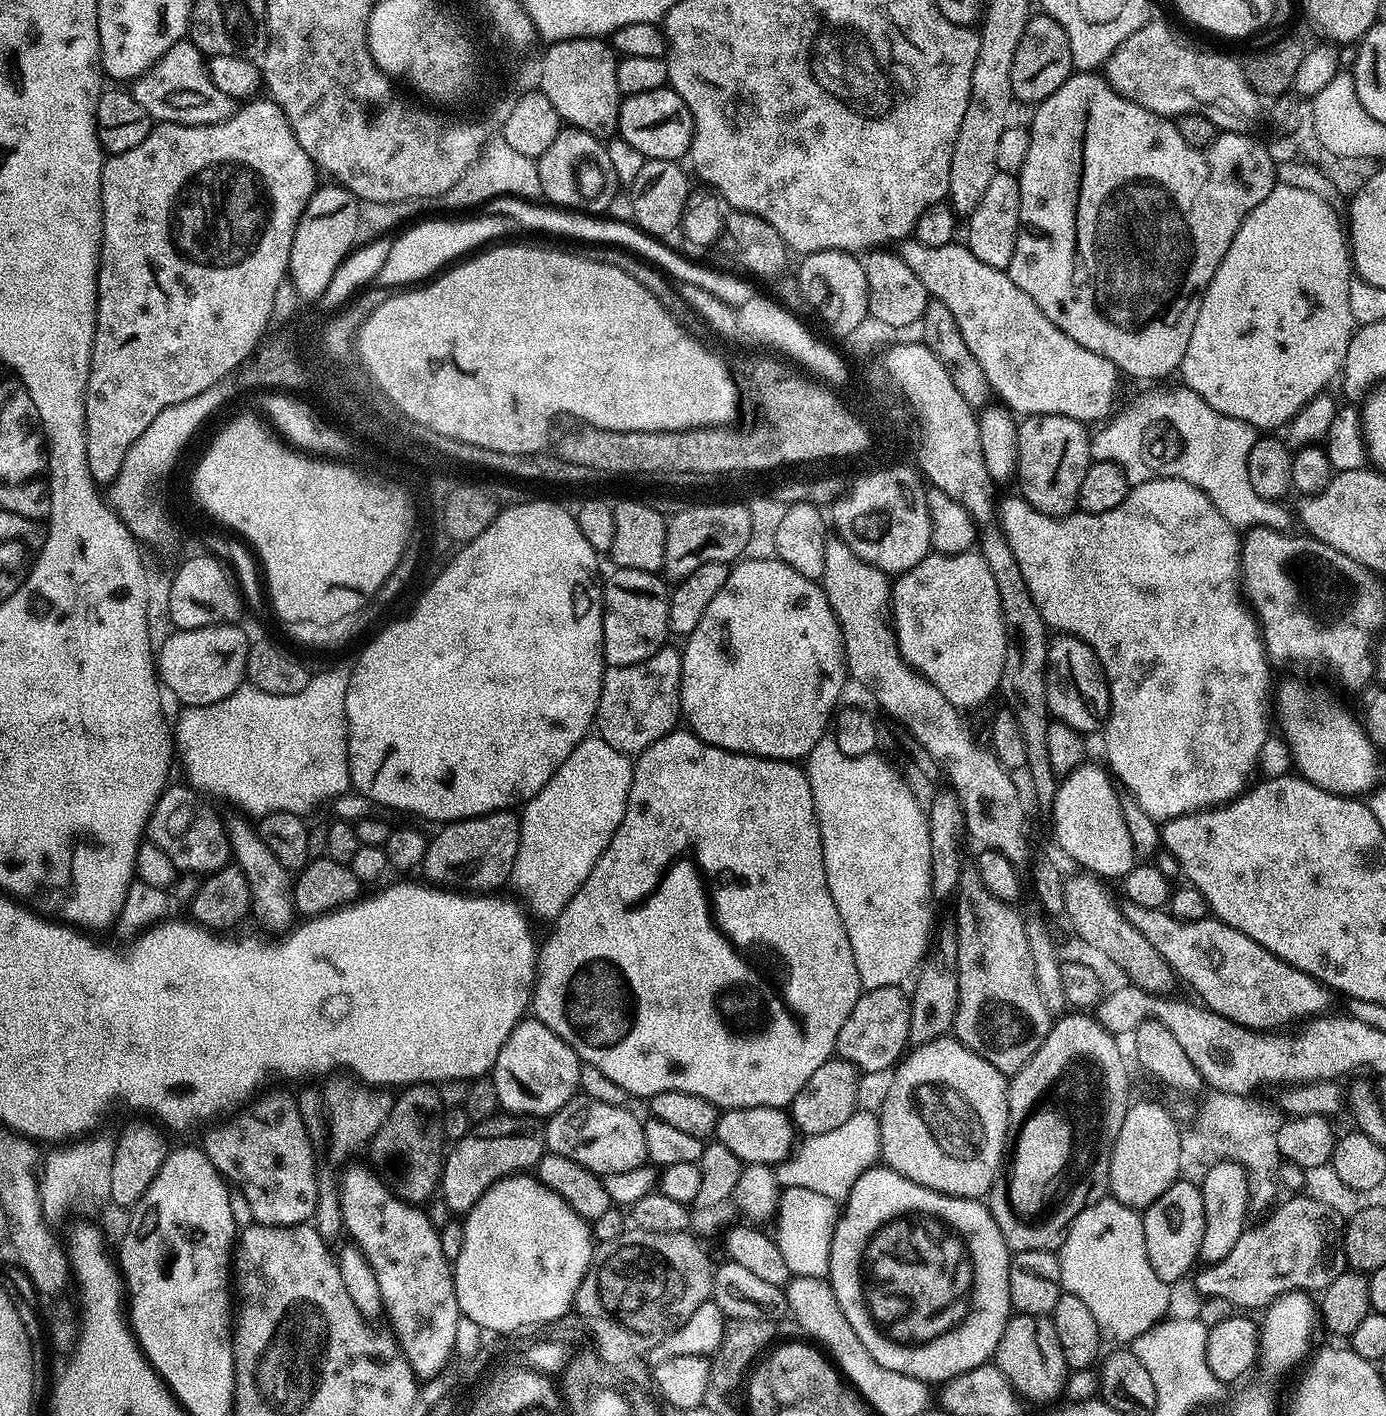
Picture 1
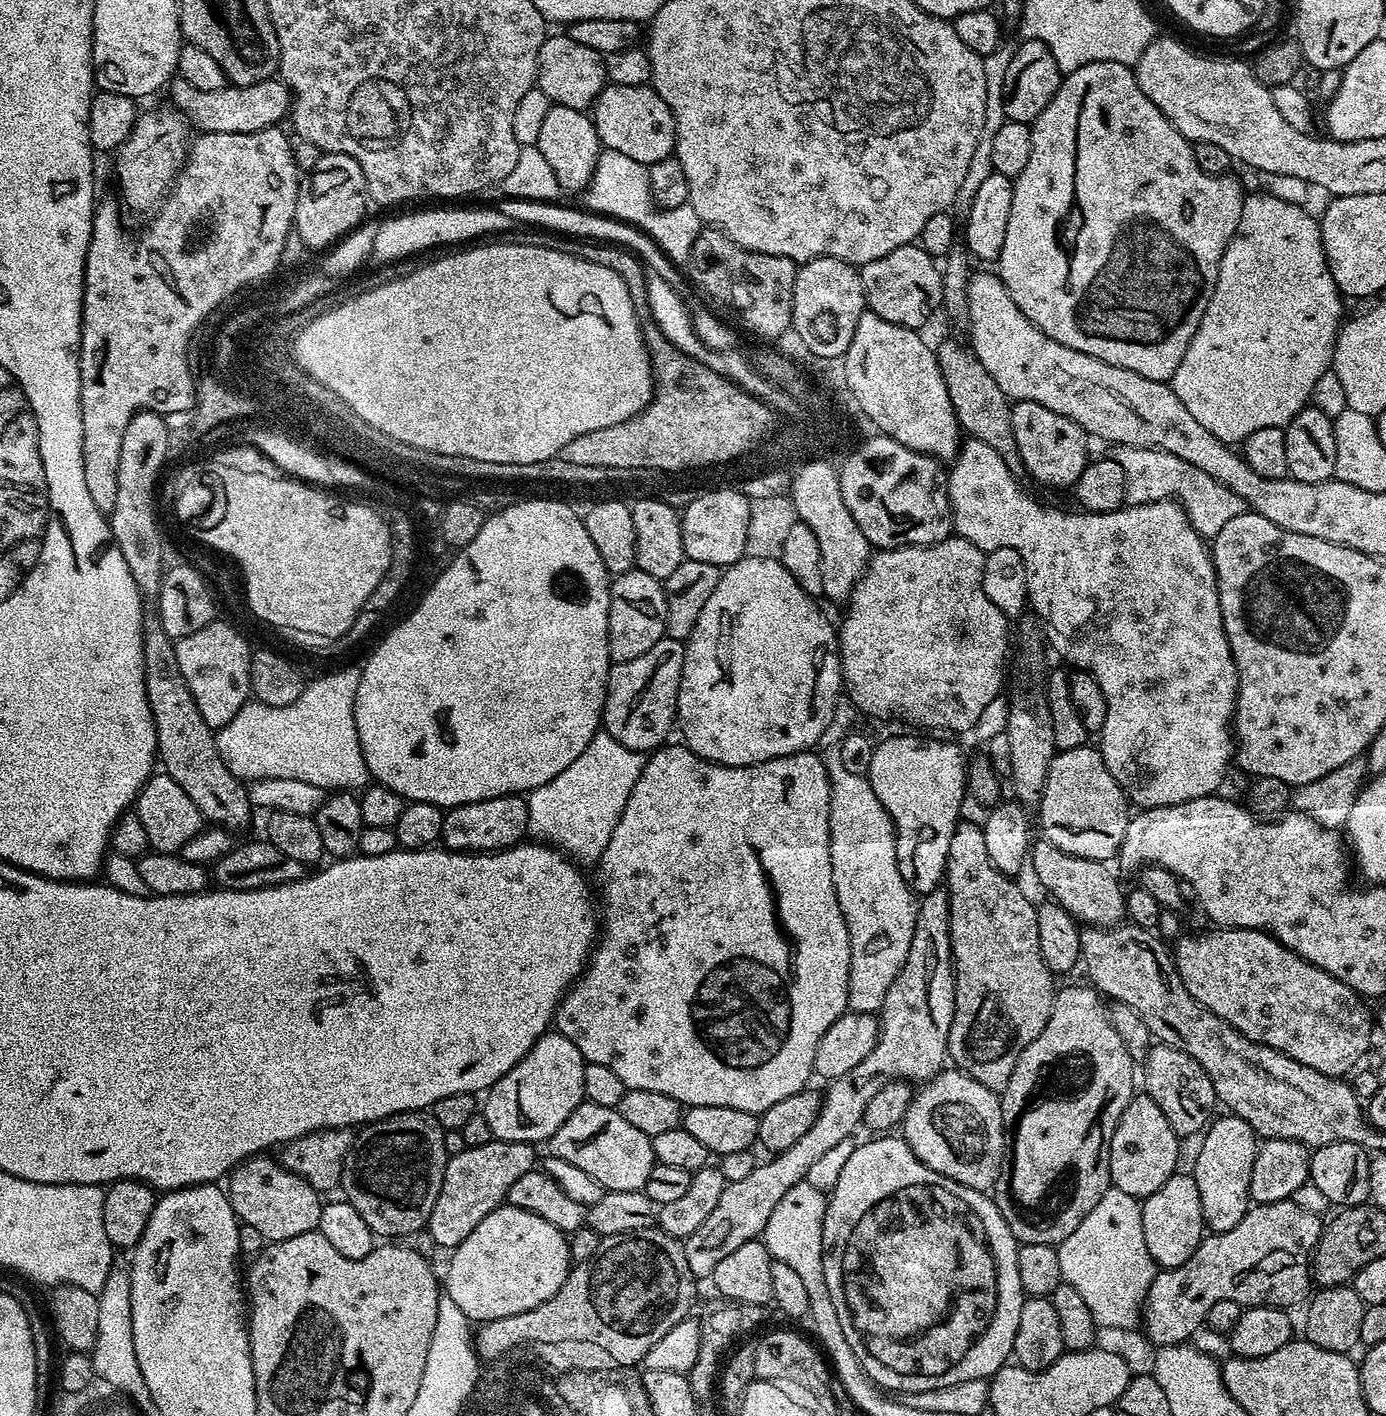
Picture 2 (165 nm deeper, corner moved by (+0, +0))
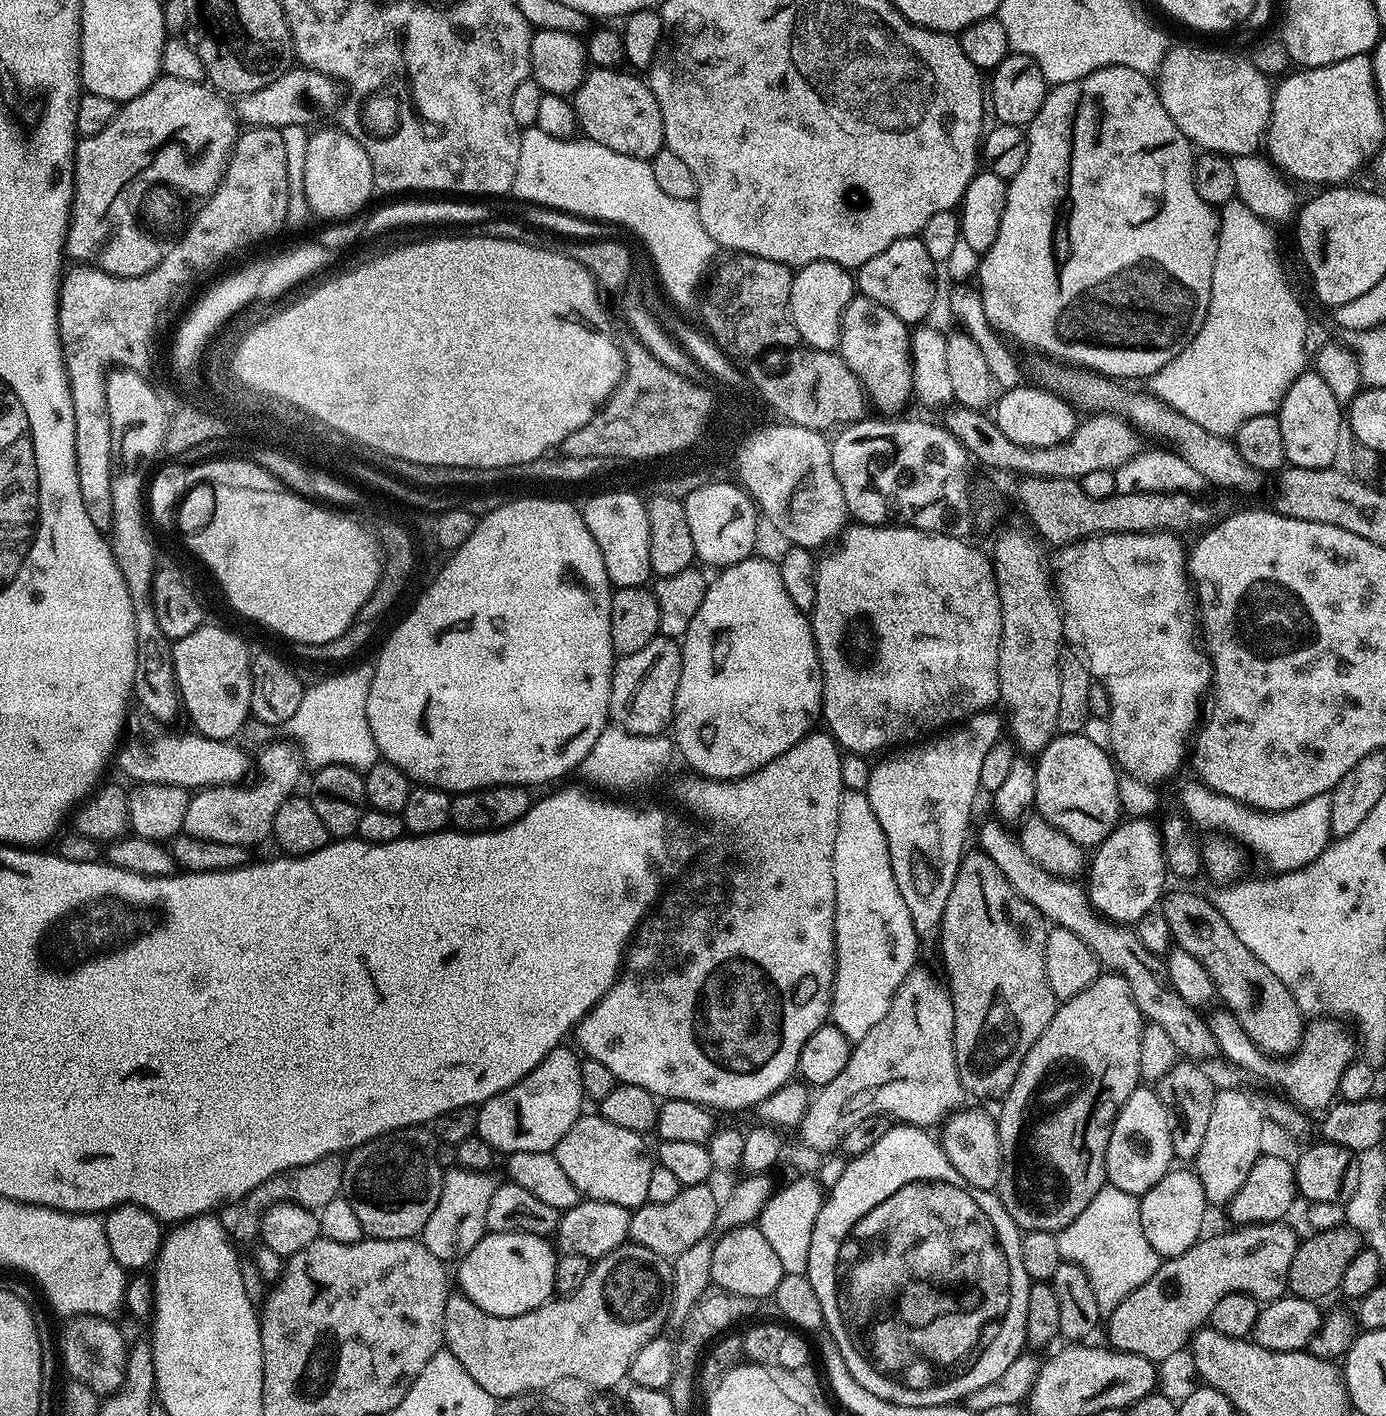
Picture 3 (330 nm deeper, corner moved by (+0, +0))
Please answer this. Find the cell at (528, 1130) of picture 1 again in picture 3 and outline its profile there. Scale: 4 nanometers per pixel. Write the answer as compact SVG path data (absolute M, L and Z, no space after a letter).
M459 1166L445 1171L438 1206L434 1206L434 1214L430 1214L422 1233L422 1242L426 1250L434 1254L434 1258L459 1262L466 1254L470 1254L470 1250L474 1250L474 1246L478 1246L488 1232L486 1210L490 1207L490 1198L494 1198L497 1185L497 1181L490 1177L485 1172L471 1172Z

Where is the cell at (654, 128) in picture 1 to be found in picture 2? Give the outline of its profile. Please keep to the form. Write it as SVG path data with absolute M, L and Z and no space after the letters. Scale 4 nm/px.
M608 84L600 91L600 97L591 109L601 145L609 152L626 154L634 162L650 165L662 162L676 150L676 123L674 114L666 102L648 84L642 86L618 86Z

